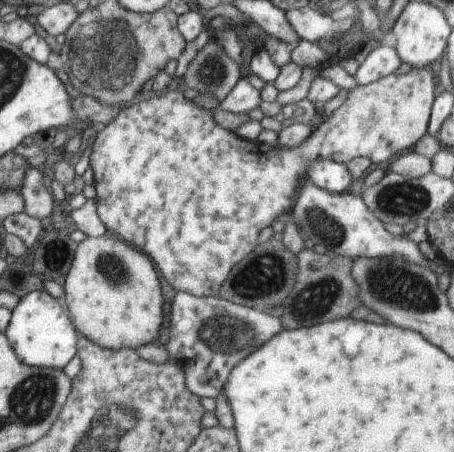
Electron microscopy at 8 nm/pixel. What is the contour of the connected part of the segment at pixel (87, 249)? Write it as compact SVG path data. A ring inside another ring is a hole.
M111 234L101 237L86 237L77 243L72 266L66 275L64 300L72 313L76 326L82 336L94 341L102 348L111 351L120 349L137 350L149 345L158 338L158 332L164 324L164 298L160 290L160 278L154 270L152 260L140 248L134 248Z

